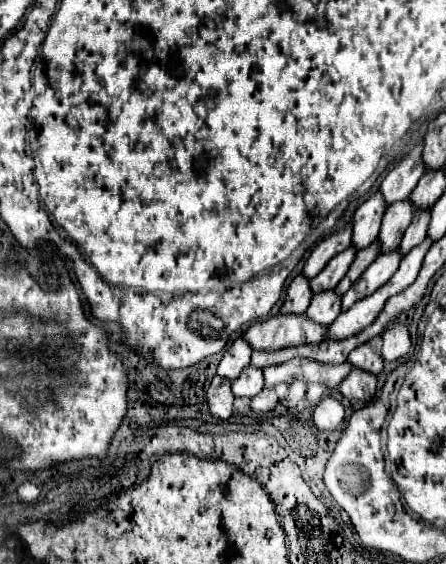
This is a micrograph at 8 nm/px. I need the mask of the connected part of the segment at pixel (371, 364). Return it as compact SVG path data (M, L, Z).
M365 343L365 345L361 345L359 349L351 351L349 357L347 357L347 361L351 363L351 367L369 371L369 373L373 373L373 375L379 375L379 373L383 371L383 359L381 359L381 355L377 355L377 353L369 347L369 343Z

